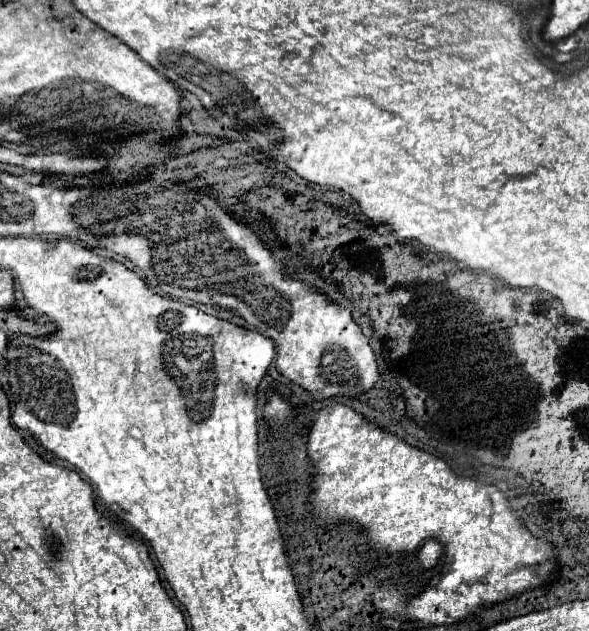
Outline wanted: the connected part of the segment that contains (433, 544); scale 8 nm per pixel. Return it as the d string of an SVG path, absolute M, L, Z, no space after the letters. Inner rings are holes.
M434 539L426 541L420 549L420 565L422 565L422 571L428 571L428 569L434 569L438 565L438 559L442 557L442 545Z

